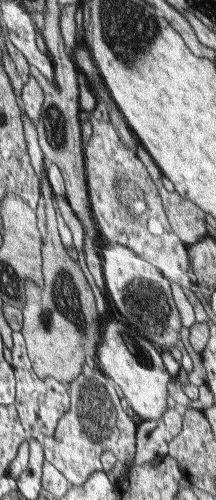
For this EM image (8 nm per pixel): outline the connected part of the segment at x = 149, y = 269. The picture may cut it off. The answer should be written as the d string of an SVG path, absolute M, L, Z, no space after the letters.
M103 242L100 253L107 292L117 310L133 323L145 338L171 351L172 347L177 345L175 342L178 342L179 328L183 325L175 308L175 300L171 296L169 280L163 278L159 268L151 263L147 264L147 260L122 244Z

